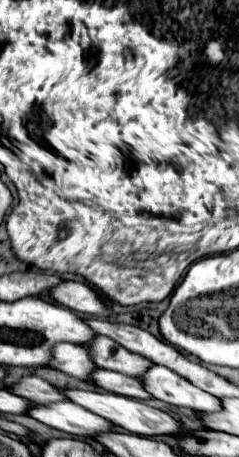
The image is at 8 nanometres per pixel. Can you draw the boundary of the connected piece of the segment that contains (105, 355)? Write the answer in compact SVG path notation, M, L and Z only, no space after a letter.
M100 336L98 342L94 342L94 350L88 350L88 352L92 354L94 362L100 368L122 372L126 376L140 378L154 366L154 362L150 362L148 358L134 354L130 350L124 350L124 346L120 346L118 342L106 336Z

